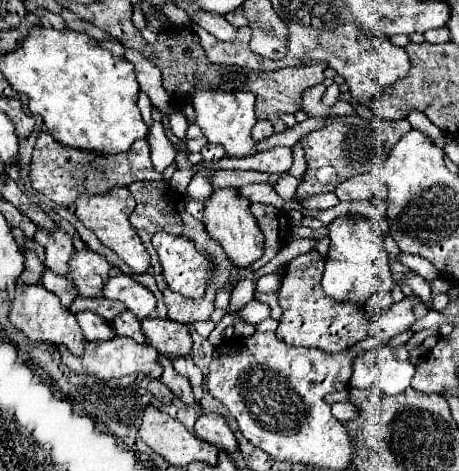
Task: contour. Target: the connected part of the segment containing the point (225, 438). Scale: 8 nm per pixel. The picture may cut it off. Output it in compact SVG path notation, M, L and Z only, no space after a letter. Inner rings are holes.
M202 413L196 419L194 431L202 441L212 443L212 445L216 445L216 447L220 447L220 449L224 449L228 453L236 451L236 447L238 447L232 429L228 427L226 419L222 415L218 415L218 413Z

